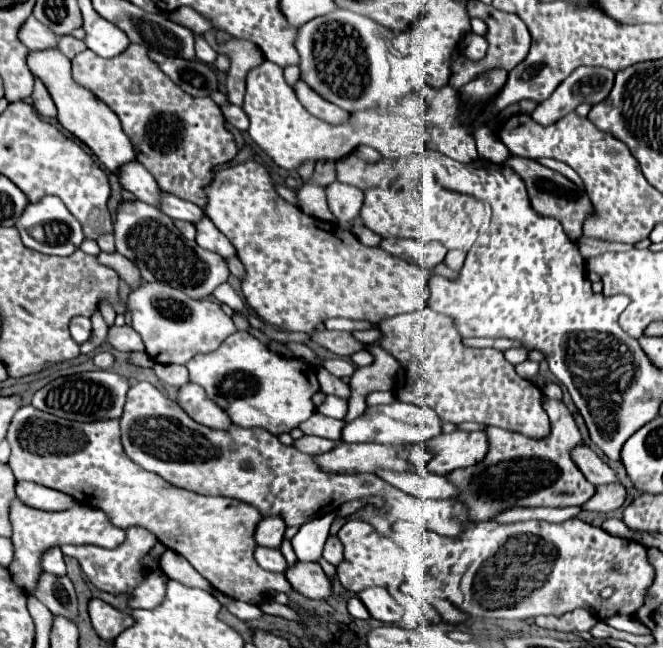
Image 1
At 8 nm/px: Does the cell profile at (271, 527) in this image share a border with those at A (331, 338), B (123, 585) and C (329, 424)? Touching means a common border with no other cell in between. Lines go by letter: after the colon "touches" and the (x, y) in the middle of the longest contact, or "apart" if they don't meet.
A: apart
B: apart
C: apart

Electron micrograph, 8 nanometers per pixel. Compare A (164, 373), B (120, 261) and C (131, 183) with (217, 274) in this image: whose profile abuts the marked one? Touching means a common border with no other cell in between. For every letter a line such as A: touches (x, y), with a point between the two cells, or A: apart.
A: apart
B: touches (132, 263)
C: touches (147, 203)

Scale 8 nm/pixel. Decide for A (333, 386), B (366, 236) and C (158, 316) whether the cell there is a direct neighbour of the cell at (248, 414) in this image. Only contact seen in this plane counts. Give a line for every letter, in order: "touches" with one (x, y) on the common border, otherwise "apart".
A: touches (316, 378)
B: apart
C: touches (214, 350)

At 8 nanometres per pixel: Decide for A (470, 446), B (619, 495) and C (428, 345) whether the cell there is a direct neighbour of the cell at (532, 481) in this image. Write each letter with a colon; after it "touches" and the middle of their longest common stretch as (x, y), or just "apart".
A: touches (479, 461)
B: touches (590, 498)
C: touches (523, 433)

